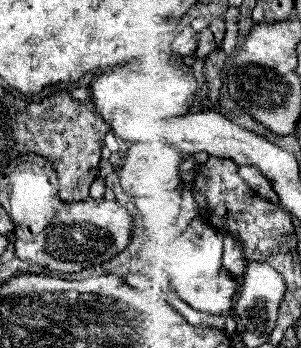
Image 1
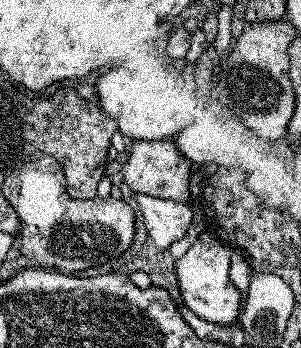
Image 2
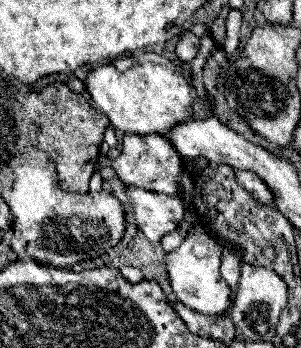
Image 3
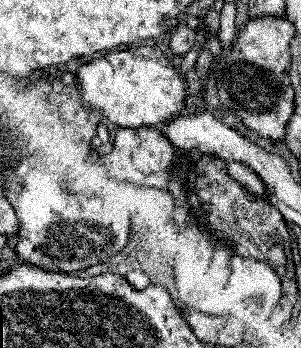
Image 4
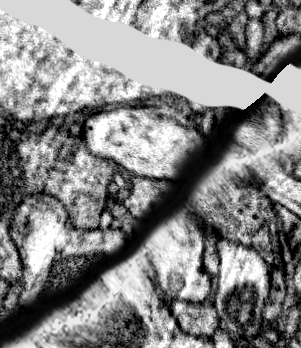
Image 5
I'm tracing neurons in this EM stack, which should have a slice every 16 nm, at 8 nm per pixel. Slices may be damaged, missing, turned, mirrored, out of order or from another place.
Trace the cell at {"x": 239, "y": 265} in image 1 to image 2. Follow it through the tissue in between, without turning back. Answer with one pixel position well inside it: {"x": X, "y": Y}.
{"x": 239, "y": 270}

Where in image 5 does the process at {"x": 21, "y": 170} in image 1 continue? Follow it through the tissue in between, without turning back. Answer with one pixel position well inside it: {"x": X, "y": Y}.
{"x": 59, "y": 273}

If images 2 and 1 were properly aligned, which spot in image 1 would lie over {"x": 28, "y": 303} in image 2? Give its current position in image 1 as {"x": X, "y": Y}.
{"x": 20, "y": 304}

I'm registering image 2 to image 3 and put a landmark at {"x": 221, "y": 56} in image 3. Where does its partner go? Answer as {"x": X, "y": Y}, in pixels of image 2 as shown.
{"x": 213, "y": 51}

